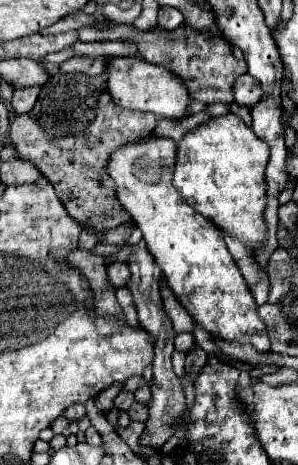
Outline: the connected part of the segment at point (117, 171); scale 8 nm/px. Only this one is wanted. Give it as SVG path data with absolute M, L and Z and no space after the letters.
M156 138L146 144L130 144L112 152L108 168L116 182L118 200L130 212L134 224L142 230L148 250L162 268L176 300L198 326L214 338L252 344L258 352L270 352L266 324L256 312L258 304L228 252L222 232L210 220L202 218L186 200L182 200L172 186L176 152L176 142L168 138Z

